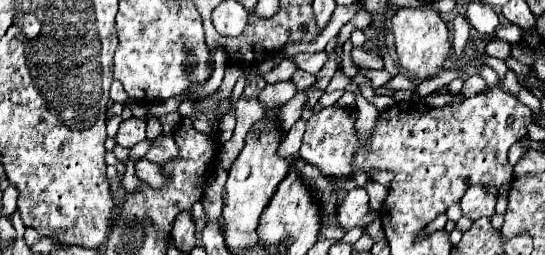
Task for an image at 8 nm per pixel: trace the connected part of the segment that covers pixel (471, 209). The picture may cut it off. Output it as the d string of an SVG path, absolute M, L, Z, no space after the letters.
M472 185L462 197L462 213L470 219L492 217L496 205L496 189L484 185Z

